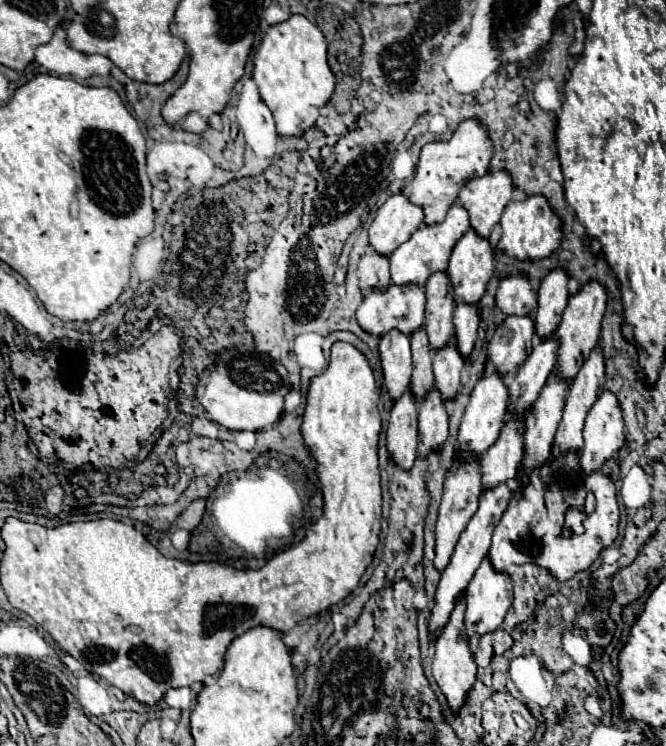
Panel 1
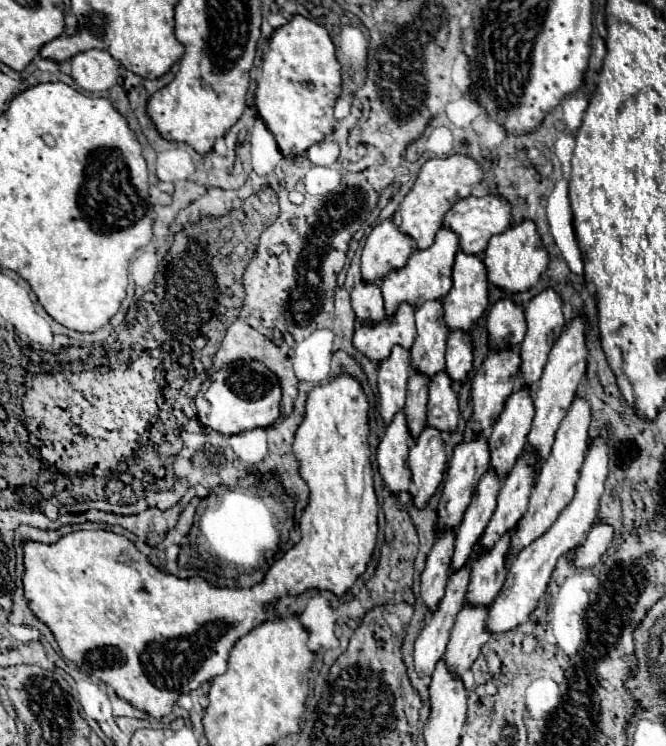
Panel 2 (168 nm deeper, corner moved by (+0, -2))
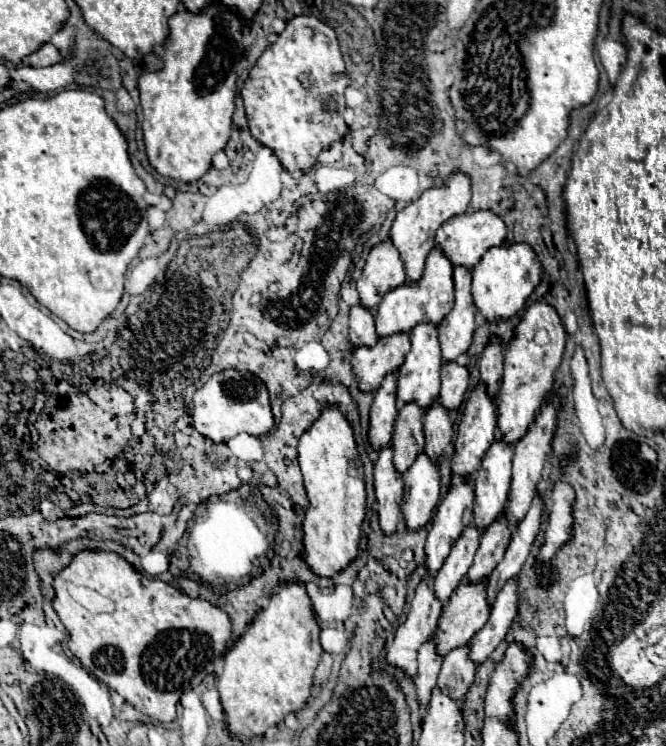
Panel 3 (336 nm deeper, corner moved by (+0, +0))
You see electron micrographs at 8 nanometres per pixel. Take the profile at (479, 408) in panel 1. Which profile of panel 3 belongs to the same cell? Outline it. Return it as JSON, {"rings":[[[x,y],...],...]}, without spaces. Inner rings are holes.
{"rings":[[[455,481],[443,501],[437,505],[429,537],[425,543],[425,567],[435,573],[445,563],[451,545],[457,541],[461,531],[473,521],[473,483]]]}

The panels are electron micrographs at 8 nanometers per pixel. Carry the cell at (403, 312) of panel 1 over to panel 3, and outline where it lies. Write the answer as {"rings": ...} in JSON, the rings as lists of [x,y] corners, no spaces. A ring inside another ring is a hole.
{"rings":[[[409,333],[379,337],[373,347],[361,345],[361,349],[355,349],[351,363],[359,379],[359,389],[375,391],[387,373],[401,367],[409,349]]]}

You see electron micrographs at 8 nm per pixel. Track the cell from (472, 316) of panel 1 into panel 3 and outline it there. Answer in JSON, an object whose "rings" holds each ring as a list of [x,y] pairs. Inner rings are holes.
{"rings":[[[445,361],[441,367],[441,395],[439,401],[447,409],[459,409],[469,385],[469,369],[455,361]]]}

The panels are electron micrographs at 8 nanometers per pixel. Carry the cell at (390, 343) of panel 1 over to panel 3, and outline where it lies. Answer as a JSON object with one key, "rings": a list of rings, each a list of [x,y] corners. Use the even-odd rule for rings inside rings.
{"rings":[[[399,371],[387,375],[381,387],[375,391],[375,399],[371,405],[371,427],[369,441],[375,451],[387,447],[391,443],[393,425],[397,421],[397,377]]]}

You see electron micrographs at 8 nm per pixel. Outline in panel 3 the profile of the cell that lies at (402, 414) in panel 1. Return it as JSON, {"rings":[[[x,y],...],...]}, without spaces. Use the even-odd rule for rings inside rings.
{"rings":[[[391,447],[381,449],[375,461],[375,495],[379,501],[381,529],[385,533],[393,533],[401,517],[401,497],[405,495],[405,481],[393,465]]]}

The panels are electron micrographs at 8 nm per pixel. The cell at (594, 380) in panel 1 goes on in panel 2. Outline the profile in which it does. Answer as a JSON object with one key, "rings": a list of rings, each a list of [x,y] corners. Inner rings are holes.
{"rings":[[[575,399],[567,417],[561,421],[557,435],[555,435],[555,443],[553,449],[547,457],[547,461],[543,463],[537,479],[535,479],[535,487],[531,491],[529,497],[529,509],[523,515],[523,519],[519,521],[513,537],[511,537],[511,545],[507,551],[507,557],[515,557],[519,551],[523,551],[531,541],[535,541],[537,537],[541,537],[559,517],[559,513],[571,503],[573,495],[575,495],[575,483],[579,481],[579,471],[587,453],[587,429],[591,423],[591,409],[589,403],[585,399]]]}

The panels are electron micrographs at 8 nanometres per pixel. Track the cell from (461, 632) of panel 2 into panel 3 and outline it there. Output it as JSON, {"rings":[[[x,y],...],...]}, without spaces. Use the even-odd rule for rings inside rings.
{"rings":[[[463,645],[457,649],[451,649],[445,657],[443,657],[443,665],[441,665],[441,673],[439,673],[439,681],[437,687],[449,695],[451,699],[461,699],[469,685],[473,683],[473,675],[475,675],[475,661],[471,661],[469,657],[469,649],[471,645]]]}

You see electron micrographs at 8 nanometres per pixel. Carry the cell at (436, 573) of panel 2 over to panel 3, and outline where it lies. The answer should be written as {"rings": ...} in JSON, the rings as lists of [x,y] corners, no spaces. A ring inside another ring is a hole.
{"rings":[[[423,577],[415,589],[407,621],[397,629],[395,641],[387,651],[387,661],[401,667],[409,677],[417,671],[417,649],[435,633],[443,613],[443,603],[435,597],[429,577]]]}

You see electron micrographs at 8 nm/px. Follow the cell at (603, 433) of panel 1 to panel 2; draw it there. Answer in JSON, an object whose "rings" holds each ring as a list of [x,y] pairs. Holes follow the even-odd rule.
{"rings":[[[603,437],[593,439],[587,455],[585,455],[585,465],[581,467],[581,477],[577,481],[577,491],[573,501],[561,511],[561,515],[557,517],[557,521],[551,525],[551,529],[541,535],[539,539],[535,539],[529,547],[525,547],[509,565],[509,573],[505,579],[505,585],[501,589],[501,593],[497,595],[497,599],[493,601],[493,605],[489,607],[489,615],[485,621],[485,629],[493,635],[499,633],[507,633],[513,631],[517,625],[525,623],[531,615],[531,611],[539,605],[539,599],[543,597],[549,577],[555,569],[555,563],[561,555],[565,555],[567,551],[575,549],[581,541],[585,541],[587,531],[591,529],[591,525],[597,519],[597,507],[599,507],[599,499],[603,495],[603,483],[607,479],[607,441]]]}

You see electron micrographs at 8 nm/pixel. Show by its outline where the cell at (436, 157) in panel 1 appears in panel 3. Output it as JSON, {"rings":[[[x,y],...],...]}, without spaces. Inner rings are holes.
{"rings":[[[453,171],[447,177],[447,183],[441,187],[431,187],[421,193],[417,201],[411,201],[407,207],[397,211],[397,217],[391,227],[391,241],[399,249],[401,259],[405,263],[405,273],[409,281],[417,281],[423,273],[425,259],[429,251],[435,247],[435,231],[453,215],[465,213],[471,201],[471,179],[463,171]]]}

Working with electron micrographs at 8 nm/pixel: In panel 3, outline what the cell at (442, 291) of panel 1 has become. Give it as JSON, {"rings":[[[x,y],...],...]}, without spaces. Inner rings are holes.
{"rings":[[[421,323],[411,331],[411,351],[407,353],[401,369],[399,369],[399,383],[397,383],[397,397],[401,403],[415,401],[419,407],[429,407],[437,401],[441,389],[441,347],[437,341],[437,325]]]}

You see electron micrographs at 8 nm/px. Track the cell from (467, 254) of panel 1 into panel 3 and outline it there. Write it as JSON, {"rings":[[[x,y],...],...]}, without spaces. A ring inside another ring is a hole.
{"rings":[[[457,265],[453,271],[453,279],[455,279],[455,305],[439,323],[439,343],[445,361],[455,361],[461,353],[469,349],[473,341],[477,315],[471,295],[471,269]]]}

